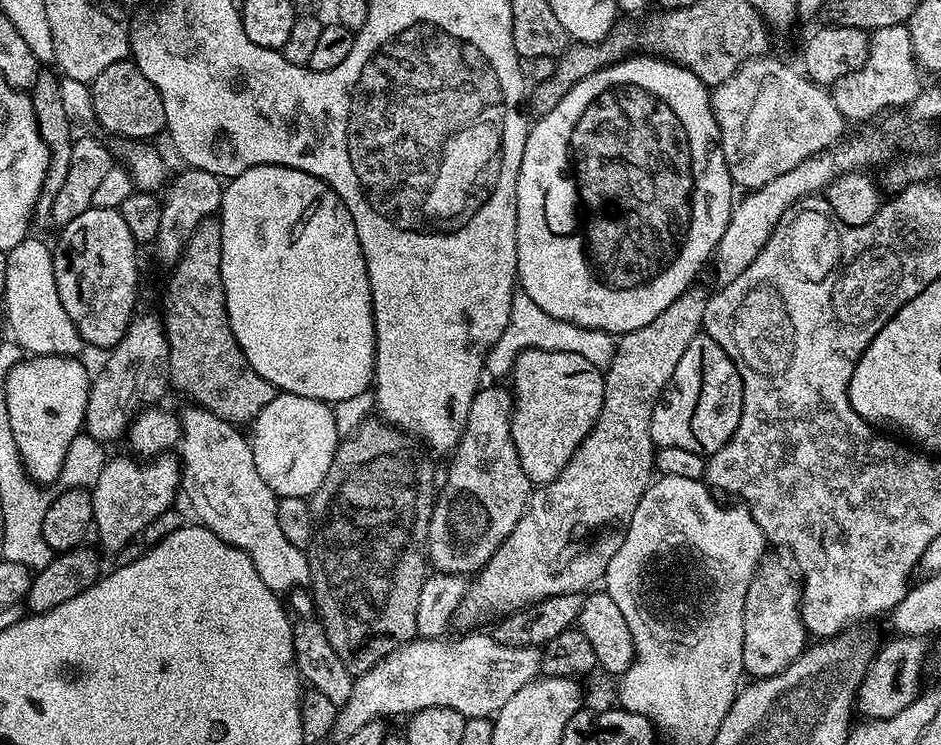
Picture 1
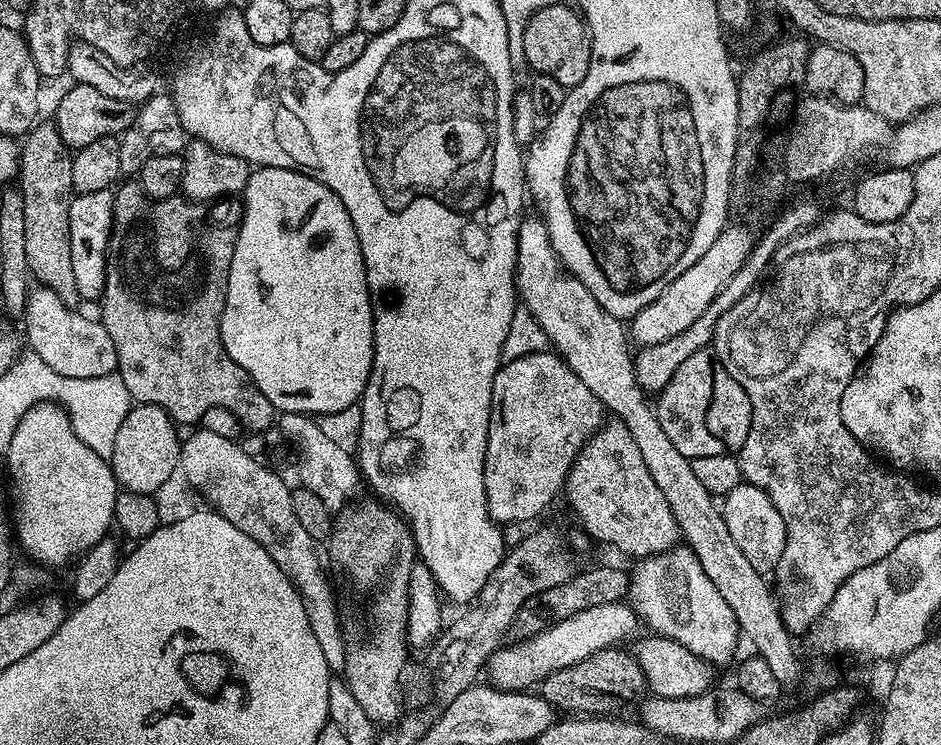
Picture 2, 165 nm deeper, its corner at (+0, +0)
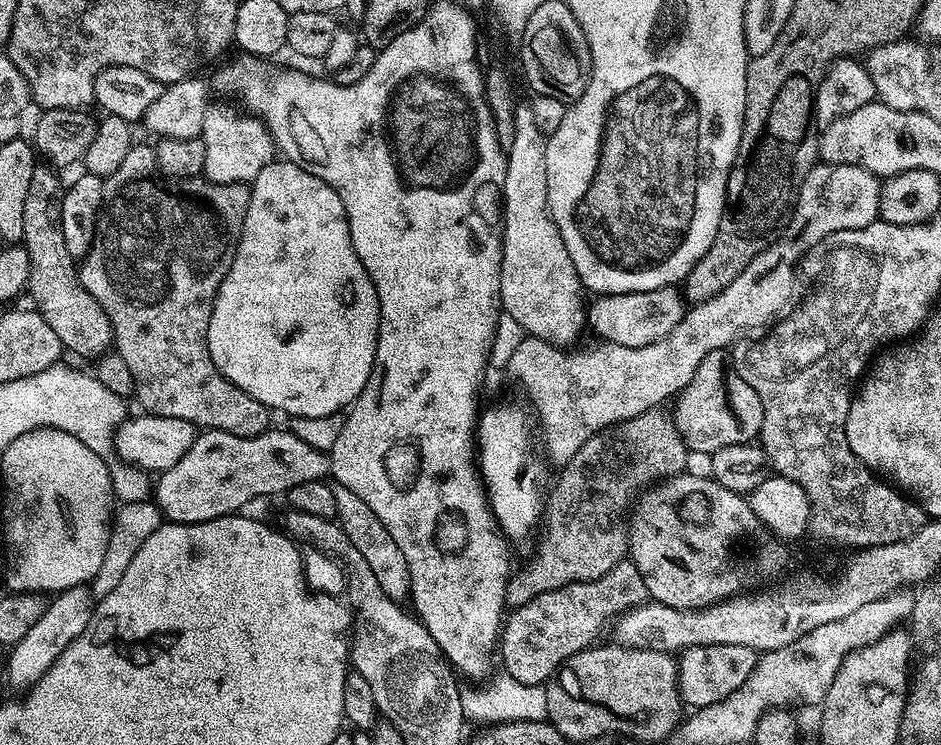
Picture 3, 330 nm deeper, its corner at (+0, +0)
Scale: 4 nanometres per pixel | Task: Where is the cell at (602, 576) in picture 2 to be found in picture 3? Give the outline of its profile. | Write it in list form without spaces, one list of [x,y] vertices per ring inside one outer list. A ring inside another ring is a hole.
[[[628,558],[614,566],[614,570],[602,574],[602,578],[538,594],[520,608],[512,608],[503,621],[498,645],[499,659],[504,659],[503,671],[514,682],[526,682],[526,686],[547,685],[564,661],[597,643],[596,635],[604,624],[611,625],[648,599],[646,582],[642,582],[638,566]]]

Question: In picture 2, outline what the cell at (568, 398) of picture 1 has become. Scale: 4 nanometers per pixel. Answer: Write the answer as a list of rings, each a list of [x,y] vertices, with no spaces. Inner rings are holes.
[[[615,418],[600,425],[599,429],[588,437],[588,443],[580,449],[566,481],[566,496],[572,508],[580,516],[588,519],[588,532],[596,540],[604,544],[613,544],[620,552],[631,558],[656,556],[670,548],[677,547],[681,539],[680,528],[676,525],[674,514],[670,510],[670,502],[666,502],[666,494],[658,490],[650,470],[646,470],[646,461],[642,459],[634,434],[626,430],[626,426]]]

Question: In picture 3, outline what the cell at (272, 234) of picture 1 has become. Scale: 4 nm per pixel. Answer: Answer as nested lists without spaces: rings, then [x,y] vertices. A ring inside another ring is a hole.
[[[287,158],[273,159],[272,163],[265,166],[256,175],[255,180],[251,181],[250,187],[252,190],[250,206],[246,210],[242,238],[236,247],[234,262],[218,290],[210,318],[208,331],[210,358],[231,384],[238,386],[246,394],[258,398],[258,402],[262,402],[270,410],[276,411],[277,408],[280,412],[286,412],[289,417],[306,418],[322,418],[335,412],[343,413],[360,397],[360,392],[372,373],[380,325],[380,303],[374,290],[374,282],[370,282],[370,274],[366,274],[366,266],[362,266],[358,254],[354,254],[354,242],[350,242],[350,226],[346,210],[342,206],[342,198],[338,198],[338,194],[334,194],[334,190],[326,186],[326,182],[322,182],[322,178],[310,174],[305,168]]]

